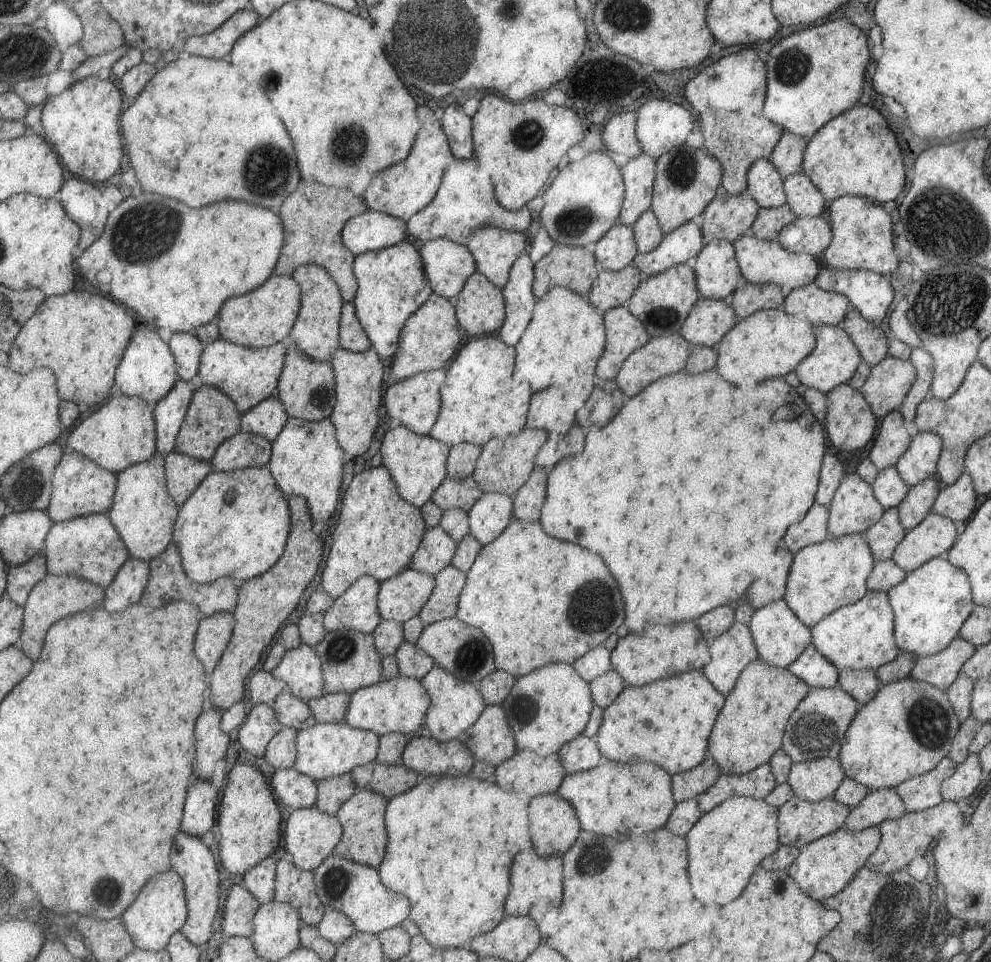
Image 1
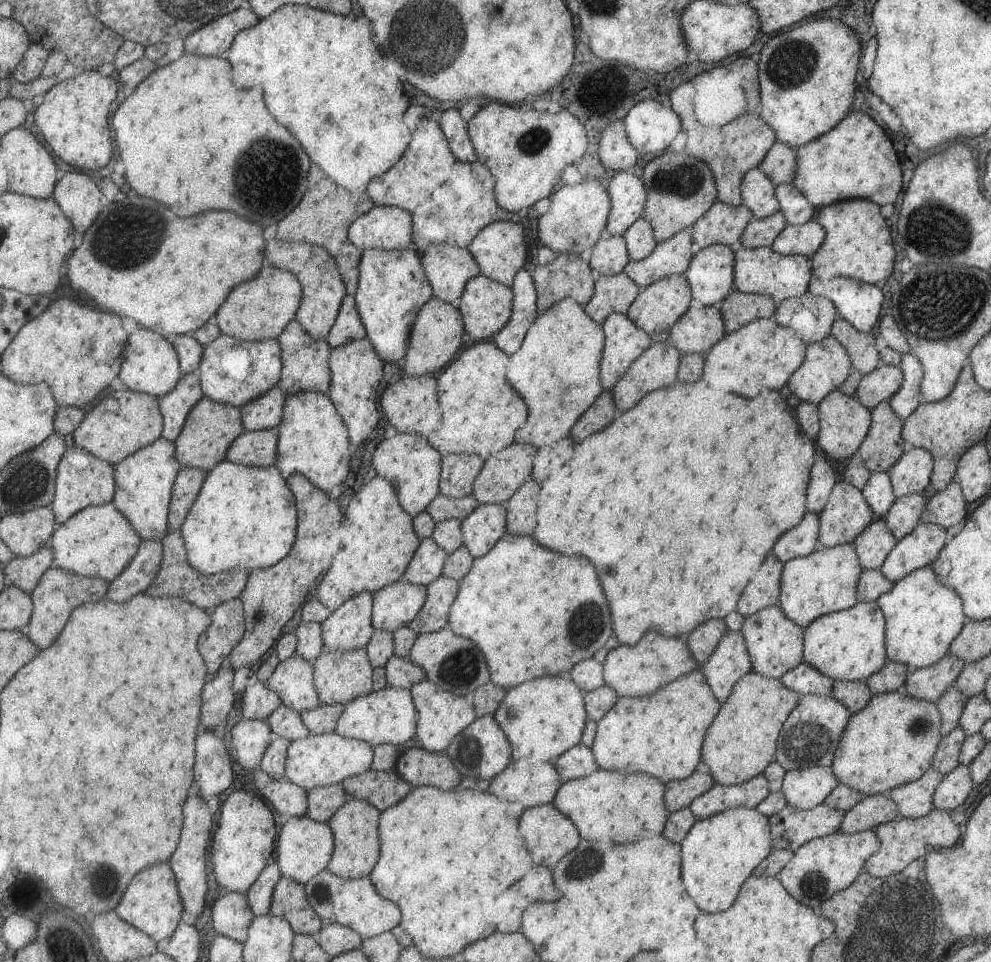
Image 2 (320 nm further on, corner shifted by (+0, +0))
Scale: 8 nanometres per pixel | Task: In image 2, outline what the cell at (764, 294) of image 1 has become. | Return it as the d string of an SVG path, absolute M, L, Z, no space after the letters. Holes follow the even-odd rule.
M735 291L730 292L718 307L725 332L732 333L752 320L773 318L776 304L765 295Z

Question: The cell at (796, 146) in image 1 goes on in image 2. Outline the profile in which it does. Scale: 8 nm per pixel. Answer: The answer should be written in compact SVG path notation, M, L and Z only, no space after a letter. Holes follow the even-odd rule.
M776 140L769 147L758 167L774 186L790 183L796 167L795 151L785 143Z

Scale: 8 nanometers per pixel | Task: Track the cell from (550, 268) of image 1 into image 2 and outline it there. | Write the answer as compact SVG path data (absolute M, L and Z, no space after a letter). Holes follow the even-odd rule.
M558 253L553 262L534 267L530 275L535 285L536 307L539 313L565 297L571 297L578 305L584 306L594 293L590 266L579 255L573 253Z

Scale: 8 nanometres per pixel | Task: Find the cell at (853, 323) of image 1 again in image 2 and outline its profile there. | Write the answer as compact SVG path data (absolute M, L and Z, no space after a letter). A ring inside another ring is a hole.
M837 317L830 328L830 335L843 346L851 366L862 375L869 374L877 368L880 358L874 346L874 338L871 333L862 333L841 317Z

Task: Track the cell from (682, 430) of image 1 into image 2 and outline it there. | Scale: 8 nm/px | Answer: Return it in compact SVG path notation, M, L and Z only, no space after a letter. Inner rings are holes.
M676 380L674 384L665 388L648 392L633 408L621 413L618 419L613 420L611 426L607 426L603 432L599 432L597 438L593 438L593 436L585 438L585 442L581 442L581 446L577 446L577 454L573 454L573 458L569 462L565 462L565 466L561 466L561 470L555 470L553 474L549 474L549 478L545 478L545 482L540 484L533 540L539 542L543 548L549 548L549 550L555 548L555 552L565 554L565 556L583 556L595 566L597 578L601 582L601 590L603 590L603 594L609 602L609 608L611 608L615 638L619 642L619 648L623 648L623 650L615 648L615 650L607 652L607 656L602 662L604 684L613 689L618 697L649 696L671 680L685 676L685 674L689 674L689 671L699 668L693 658L689 656L689 650L685 648L685 642L681 640L681 636L685 636L697 624L701 624L709 618L723 618L725 614L735 610L737 598L741 596L749 578L759 570L765 554L771 550L775 540L785 530L793 528L793 524L799 524L799 520L806 513L805 488L807 488L809 468L811 468L816 455L813 441L799 430L795 418L791 422L771 422L771 418L767 420L767 416L765 416L765 422L763 422L759 408L751 408L749 412L747 410L749 410L747 400L737 396L735 398L735 416L729 416L729 414L733 414L733 394L709 390L705 384L701 386L699 382L685 384ZM721 394L727 396L729 400L727 398L721 400L719 398ZM701 408L705 408L705 410L701 410ZM781 438L783 440L787 438L783 442L783 450L785 450L783 454L779 448ZM561 474L565 474L565 476L561 476ZM771 524L773 524L773 528L771 528ZM657 628L667 634L657 634Z

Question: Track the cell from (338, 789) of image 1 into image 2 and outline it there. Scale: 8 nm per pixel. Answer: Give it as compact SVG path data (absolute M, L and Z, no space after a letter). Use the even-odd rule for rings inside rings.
M341 783L308 790L308 808L305 815L318 823L328 822L333 813L345 804L345 794Z

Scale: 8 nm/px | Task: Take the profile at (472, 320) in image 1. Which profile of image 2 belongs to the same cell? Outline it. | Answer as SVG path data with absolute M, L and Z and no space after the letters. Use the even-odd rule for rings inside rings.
M479 274L464 284L455 306L461 313L466 339L473 342L488 341L505 326L511 316L512 292L510 287Z

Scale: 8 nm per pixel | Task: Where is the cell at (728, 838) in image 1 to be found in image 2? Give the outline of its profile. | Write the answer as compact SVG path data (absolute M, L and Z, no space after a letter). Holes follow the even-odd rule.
M754 808L725 809L707 818L696 819L685 838L681 840L680 846L681 882L685 886L685 892L703 912L723 912L733 904L742 882L772 849L769 821Z

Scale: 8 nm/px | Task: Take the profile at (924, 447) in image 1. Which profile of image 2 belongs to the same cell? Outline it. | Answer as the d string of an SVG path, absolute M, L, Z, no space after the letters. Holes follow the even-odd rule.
M906 447L904 453L887 470L892 486L894 498L899 498L913 493L920 493L930 483L932 473L932 456L925 449L919 447Z

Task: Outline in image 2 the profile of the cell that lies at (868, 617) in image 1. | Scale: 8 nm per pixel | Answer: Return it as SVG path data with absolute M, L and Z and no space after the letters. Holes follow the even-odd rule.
M875 601L855 603L851 608L829 613L810 622L803 629L802 662L832 681L864 681L876 673L888 660L884 645L884 616Z

